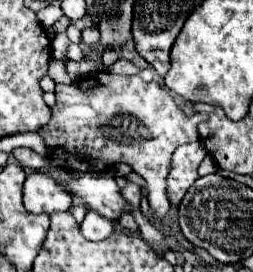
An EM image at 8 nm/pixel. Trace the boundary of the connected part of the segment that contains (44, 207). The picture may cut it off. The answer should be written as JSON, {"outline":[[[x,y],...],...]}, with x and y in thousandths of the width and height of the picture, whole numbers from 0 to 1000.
{"outline":[[[134,636],[103,651],[95,673],[95,761],[119,783],[229,783],[285,761],[285,717],[269,717],[229,673],[174,636]]]}

